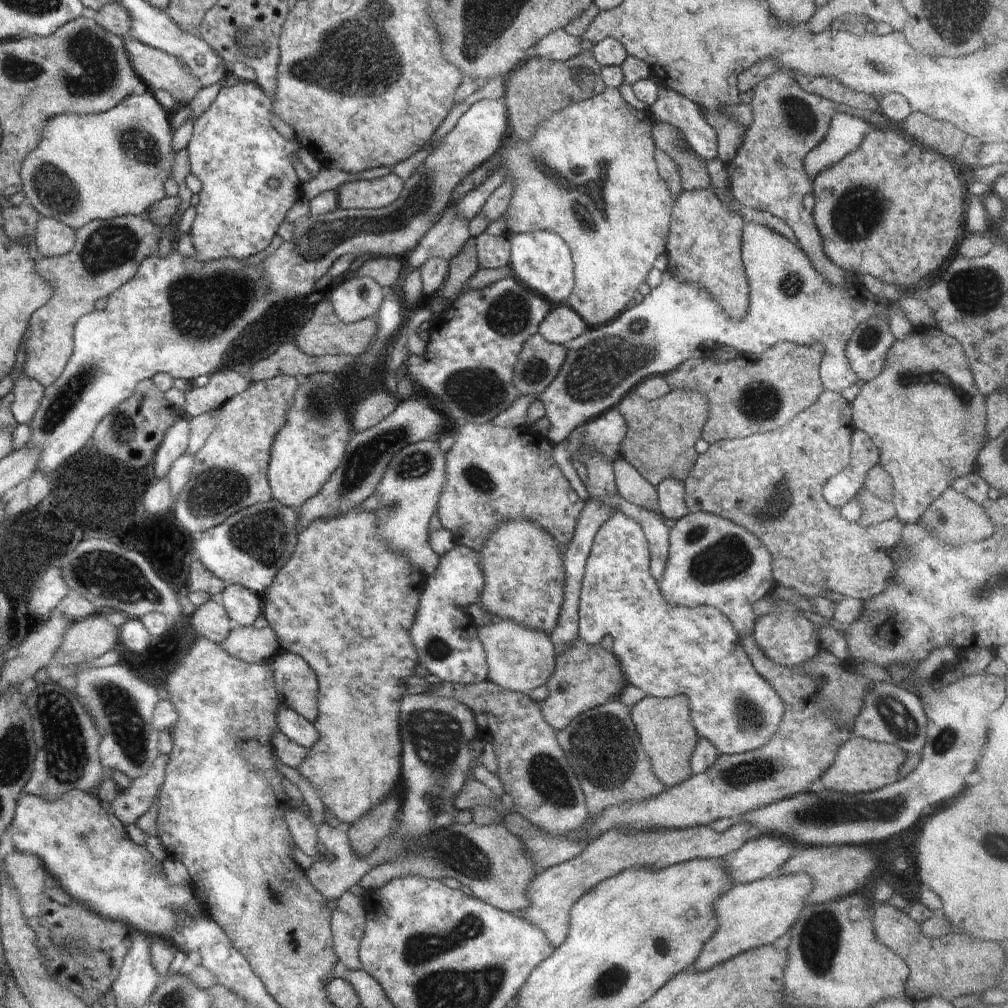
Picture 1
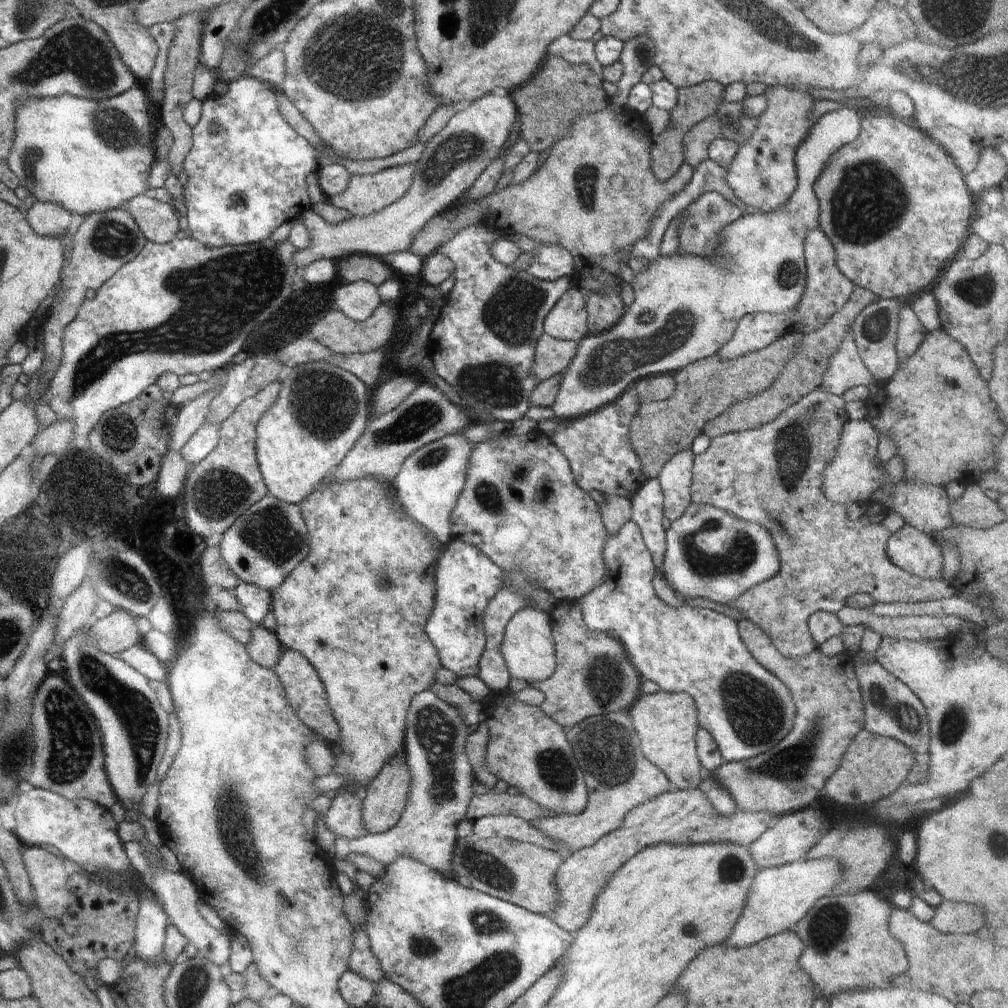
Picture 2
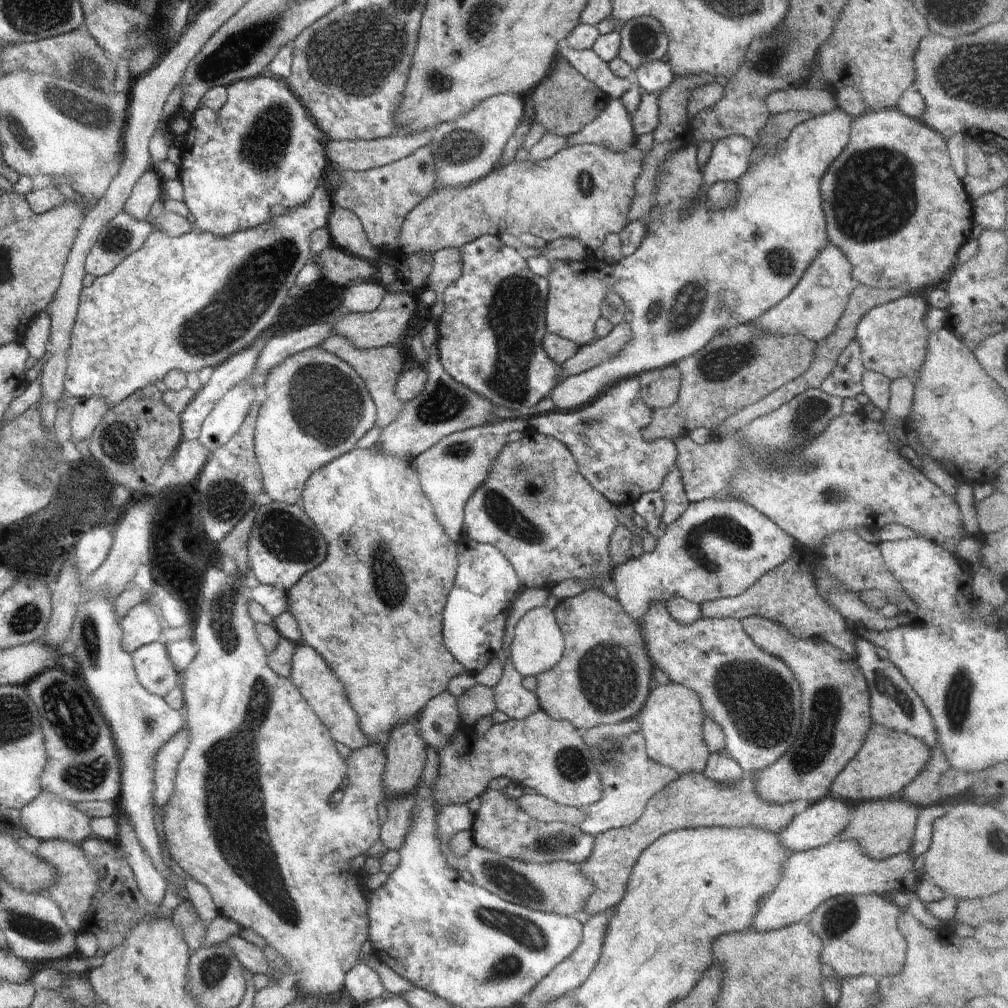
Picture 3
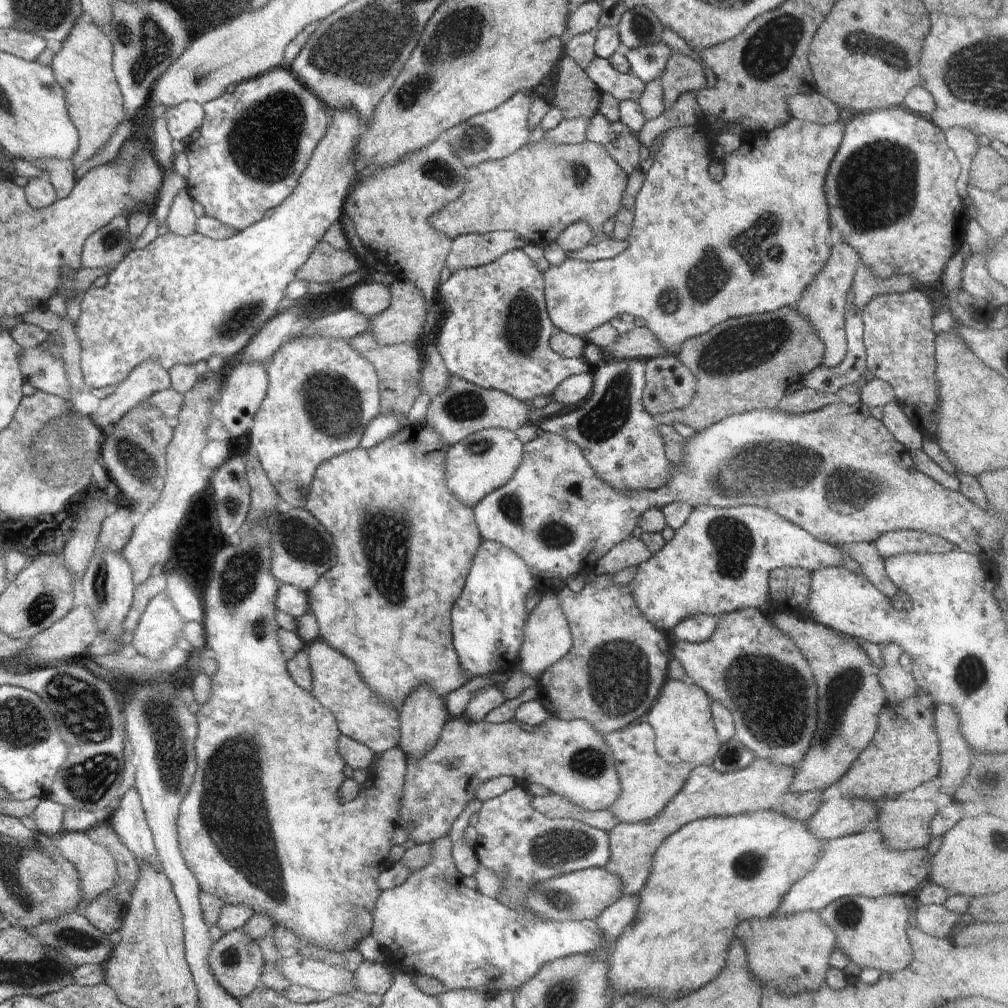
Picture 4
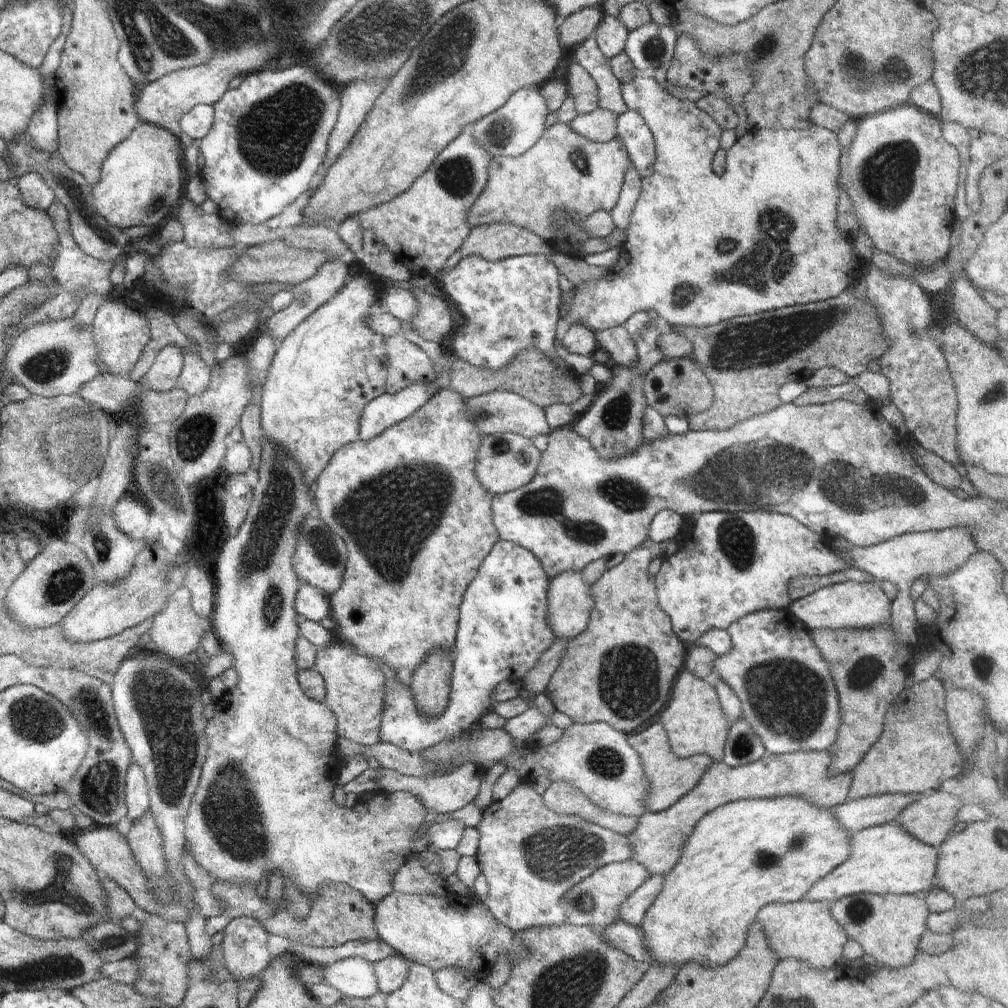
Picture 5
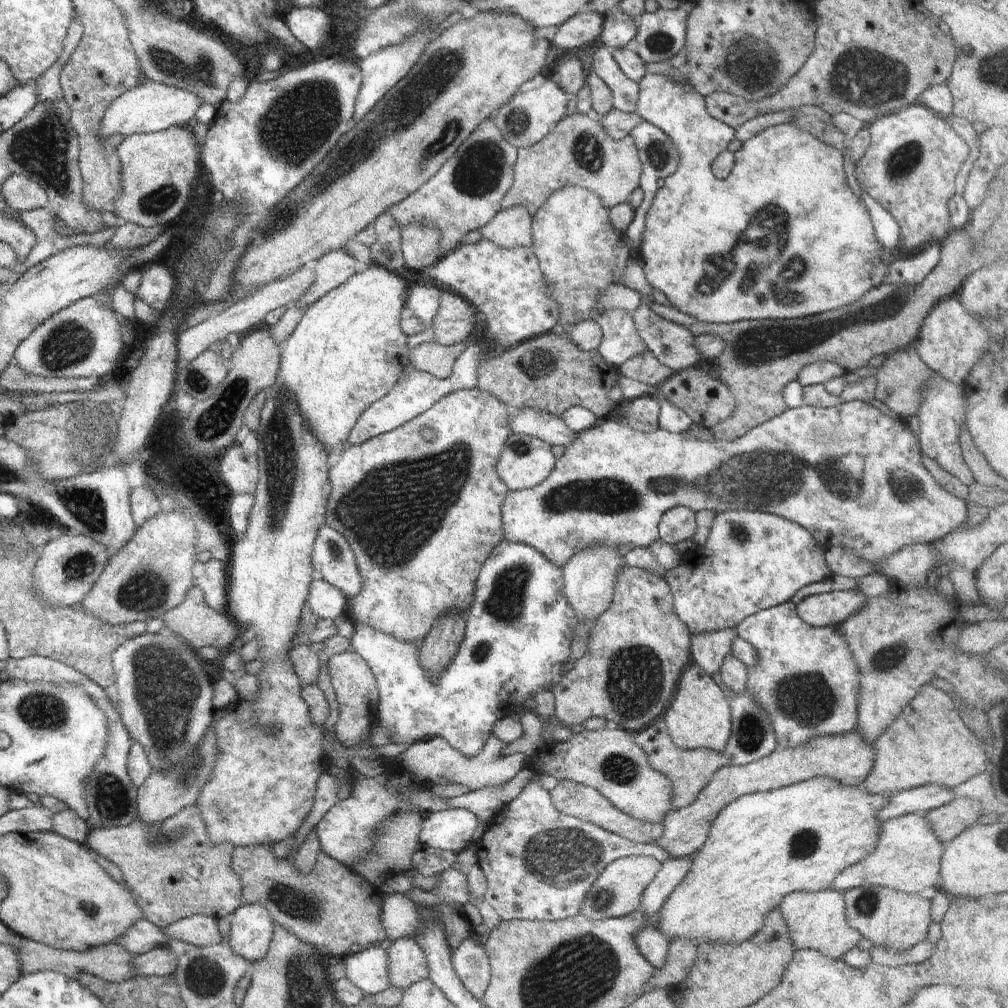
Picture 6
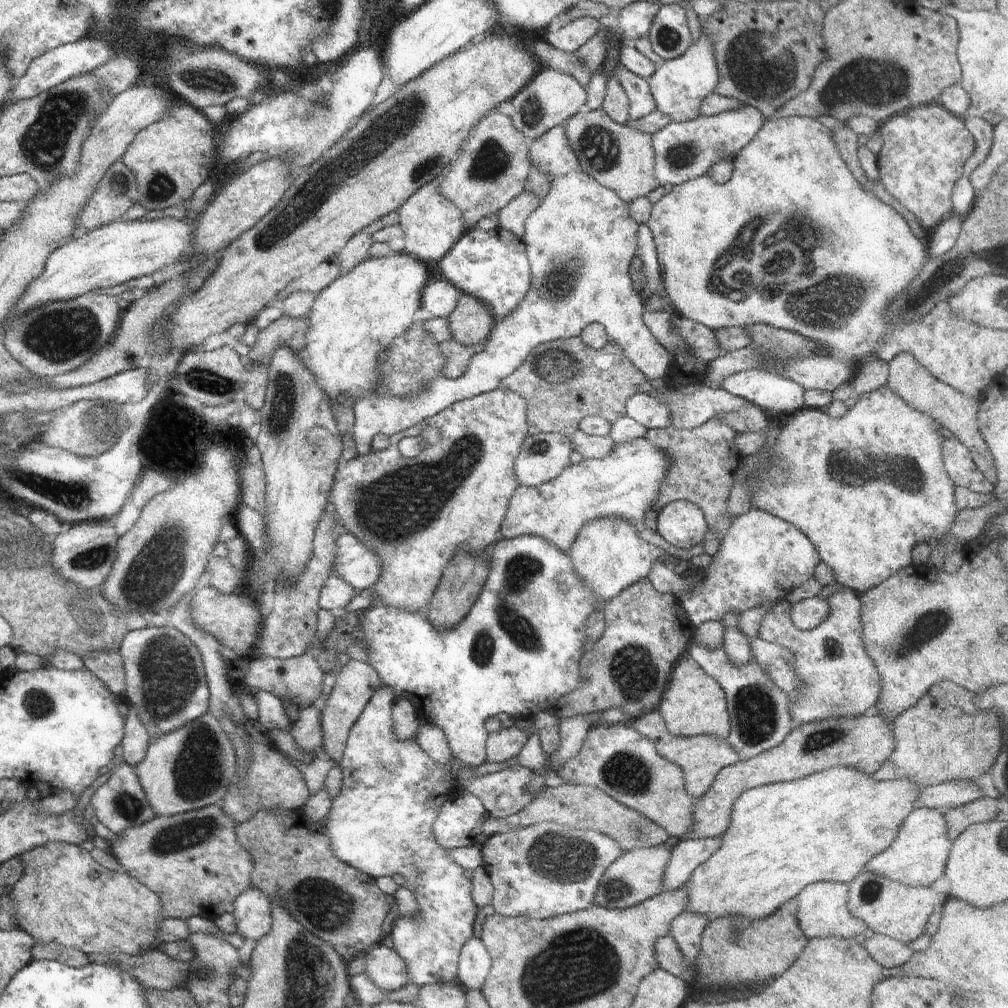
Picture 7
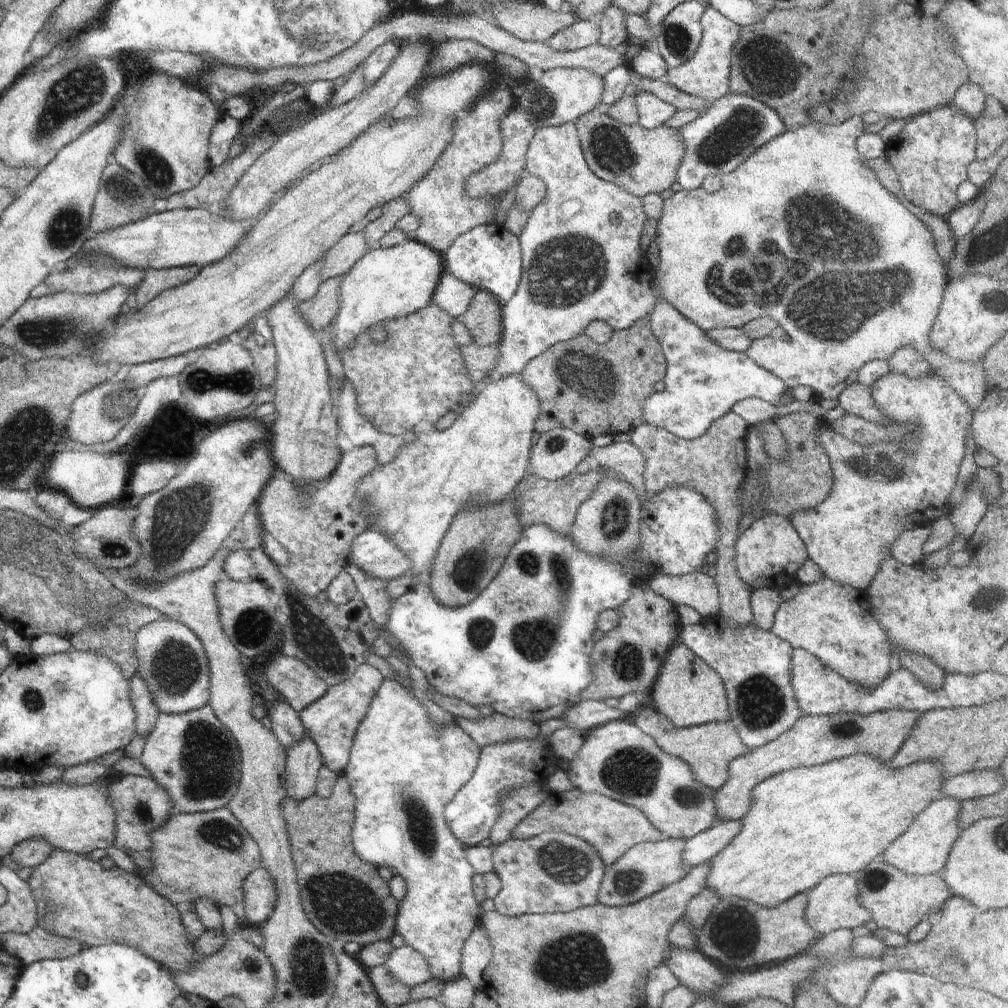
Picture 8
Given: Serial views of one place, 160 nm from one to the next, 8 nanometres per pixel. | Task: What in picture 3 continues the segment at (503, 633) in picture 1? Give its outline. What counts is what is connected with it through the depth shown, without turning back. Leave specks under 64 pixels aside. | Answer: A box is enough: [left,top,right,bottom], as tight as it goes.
[509,605,565,676]

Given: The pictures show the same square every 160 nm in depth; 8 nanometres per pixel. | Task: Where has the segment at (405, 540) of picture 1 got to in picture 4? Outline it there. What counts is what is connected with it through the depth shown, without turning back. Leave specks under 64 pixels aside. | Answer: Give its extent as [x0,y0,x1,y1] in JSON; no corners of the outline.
[447,429,524,508]

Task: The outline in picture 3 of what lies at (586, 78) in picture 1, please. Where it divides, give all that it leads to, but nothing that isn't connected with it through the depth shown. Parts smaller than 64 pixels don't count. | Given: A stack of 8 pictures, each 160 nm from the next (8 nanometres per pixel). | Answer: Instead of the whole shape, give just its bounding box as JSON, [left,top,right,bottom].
[529,54,611,137]

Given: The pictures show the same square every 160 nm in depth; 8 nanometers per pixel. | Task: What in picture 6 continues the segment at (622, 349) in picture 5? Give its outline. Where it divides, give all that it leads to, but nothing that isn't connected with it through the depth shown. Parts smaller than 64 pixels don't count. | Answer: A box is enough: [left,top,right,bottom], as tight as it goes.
[618,350,675,386]

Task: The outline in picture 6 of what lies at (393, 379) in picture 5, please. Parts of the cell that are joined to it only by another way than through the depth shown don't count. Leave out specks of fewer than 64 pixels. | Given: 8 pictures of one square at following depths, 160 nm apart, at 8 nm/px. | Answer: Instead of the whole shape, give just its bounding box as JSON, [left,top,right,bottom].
[405,340,468,379]

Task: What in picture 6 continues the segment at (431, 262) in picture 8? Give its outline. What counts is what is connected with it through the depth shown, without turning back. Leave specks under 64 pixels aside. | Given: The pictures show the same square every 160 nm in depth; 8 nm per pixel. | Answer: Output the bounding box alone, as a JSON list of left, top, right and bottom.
[278,263,409,451]

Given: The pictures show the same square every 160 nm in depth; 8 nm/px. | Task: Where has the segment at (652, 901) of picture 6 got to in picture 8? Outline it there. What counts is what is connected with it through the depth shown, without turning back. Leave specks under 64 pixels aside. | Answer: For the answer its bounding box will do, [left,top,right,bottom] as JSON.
[683,820,740,867]

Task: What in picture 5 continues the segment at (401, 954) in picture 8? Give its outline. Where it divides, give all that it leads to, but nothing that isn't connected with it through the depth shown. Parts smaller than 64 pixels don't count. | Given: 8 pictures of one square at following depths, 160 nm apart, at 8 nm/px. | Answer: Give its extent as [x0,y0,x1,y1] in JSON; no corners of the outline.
[319,957,378,999]

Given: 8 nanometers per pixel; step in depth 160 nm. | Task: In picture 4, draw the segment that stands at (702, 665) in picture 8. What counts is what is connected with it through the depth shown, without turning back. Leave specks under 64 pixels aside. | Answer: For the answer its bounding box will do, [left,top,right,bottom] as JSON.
[646,680,722,767]

